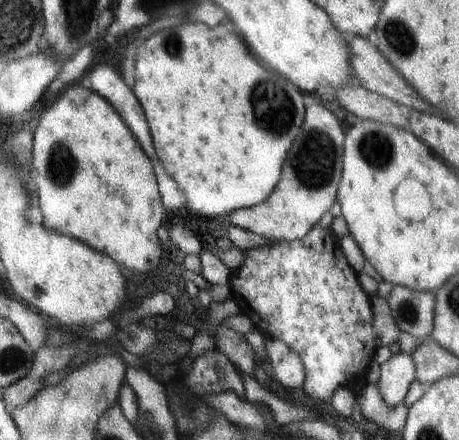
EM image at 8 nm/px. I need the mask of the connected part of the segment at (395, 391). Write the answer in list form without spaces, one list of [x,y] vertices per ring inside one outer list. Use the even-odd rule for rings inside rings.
[[[400,351],[380,365],[380,376],[377,390],[385,406],[391,410],[399,406],[405,397],[413,381],[417,378],[417,368],[411,355]]]

